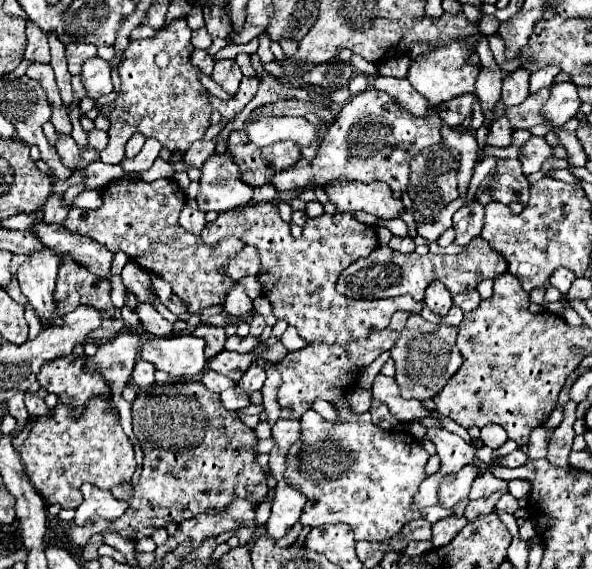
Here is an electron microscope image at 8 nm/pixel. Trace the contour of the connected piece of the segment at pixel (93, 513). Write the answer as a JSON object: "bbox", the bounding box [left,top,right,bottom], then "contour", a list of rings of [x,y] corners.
{"bbox":[75,483,127,527],"contour":[[[89,483],[81,485],[83,503],[75,509],[75,525],[83,527],[87,519],[91,517],[103,517],[103,519],[117,519],[125,513],[127,503],[121,499],[115,499],[109,491],[101,491]]]}

